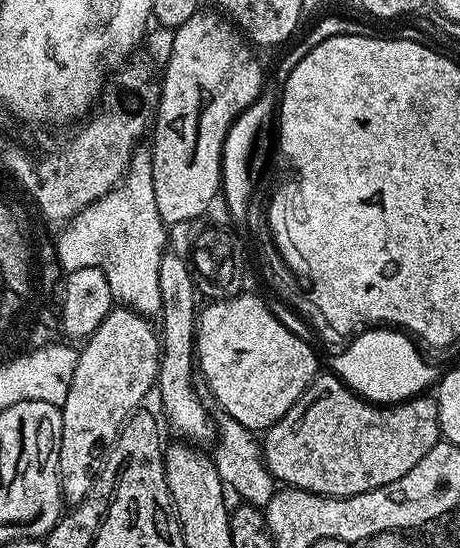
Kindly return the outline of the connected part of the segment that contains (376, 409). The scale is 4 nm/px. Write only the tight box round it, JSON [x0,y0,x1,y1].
[262,373,441,498]

